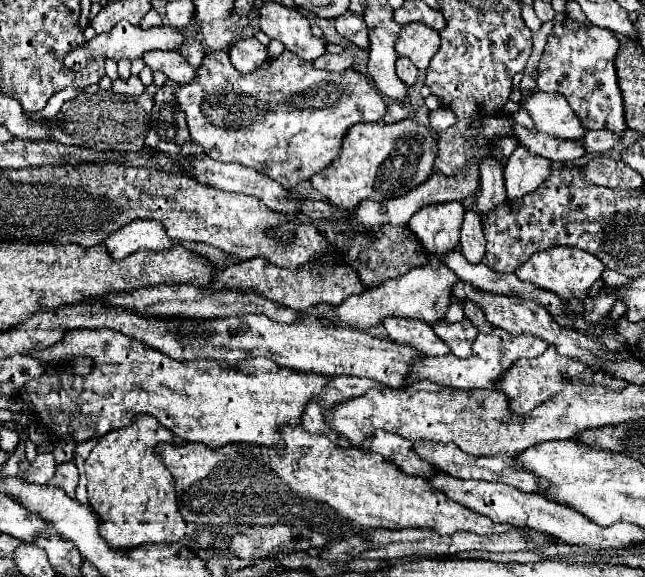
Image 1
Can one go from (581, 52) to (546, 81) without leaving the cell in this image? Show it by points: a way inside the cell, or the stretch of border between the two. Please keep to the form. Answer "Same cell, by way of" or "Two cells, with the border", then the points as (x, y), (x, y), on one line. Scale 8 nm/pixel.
Same cell, by way of (582, 58)

